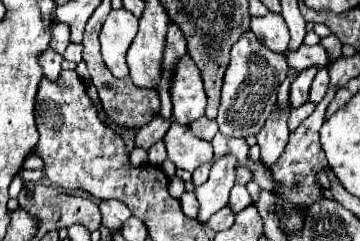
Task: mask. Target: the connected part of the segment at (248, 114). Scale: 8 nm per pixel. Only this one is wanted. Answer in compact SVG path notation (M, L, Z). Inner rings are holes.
M246 30L230 50L230 64L226 66L220 110L216 118L220 132L234 138L246 138L250 134L258 134L266 116L276 104L276 90L284 82L286 74L288 74L288 64L284 56L270 52L270 48L266 48L254 36L254 32Z

